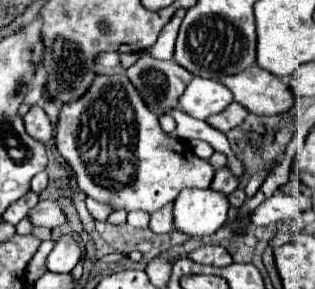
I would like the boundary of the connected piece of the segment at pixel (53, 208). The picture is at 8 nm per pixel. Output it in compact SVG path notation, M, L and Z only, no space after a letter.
M40 200L30 212L28 218L32 226L46 226L46 228L58 228L66 224L64 212L54 200Z

